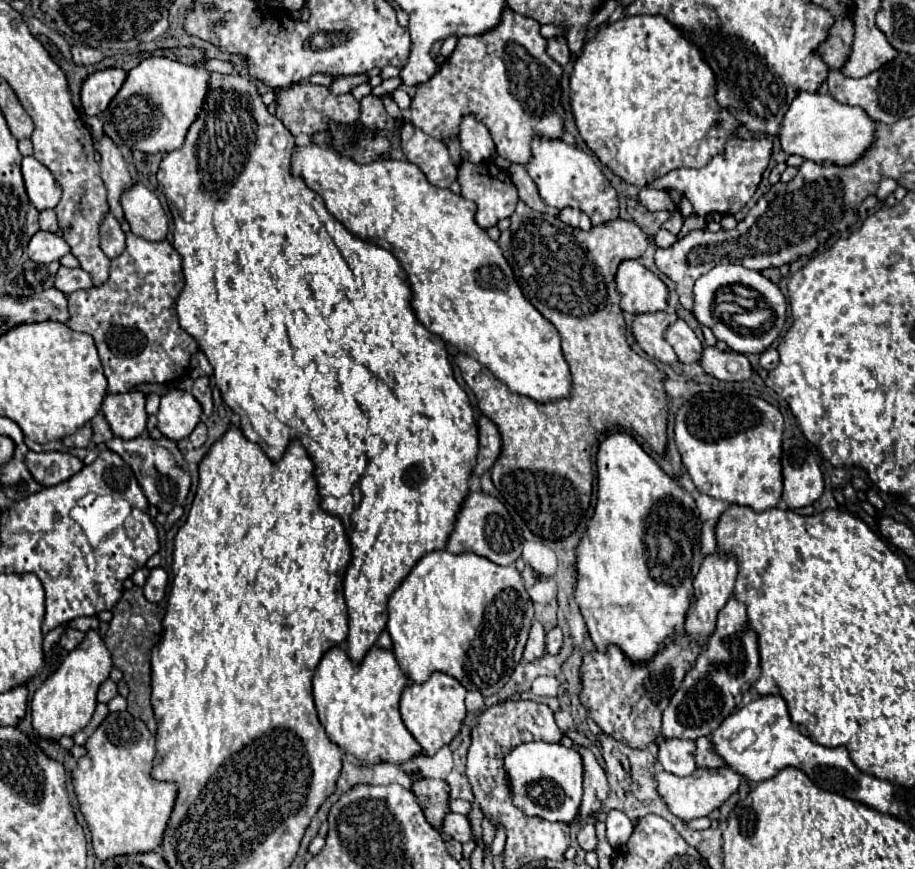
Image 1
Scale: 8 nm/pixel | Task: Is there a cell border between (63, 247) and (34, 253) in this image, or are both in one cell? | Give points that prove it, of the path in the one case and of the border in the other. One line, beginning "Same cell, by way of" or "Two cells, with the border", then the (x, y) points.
Same cell, by way of (49, 255)

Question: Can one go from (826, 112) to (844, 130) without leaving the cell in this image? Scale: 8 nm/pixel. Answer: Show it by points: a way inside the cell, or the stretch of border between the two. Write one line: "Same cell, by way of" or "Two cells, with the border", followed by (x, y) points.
Same cell, by way of (836, 120)

